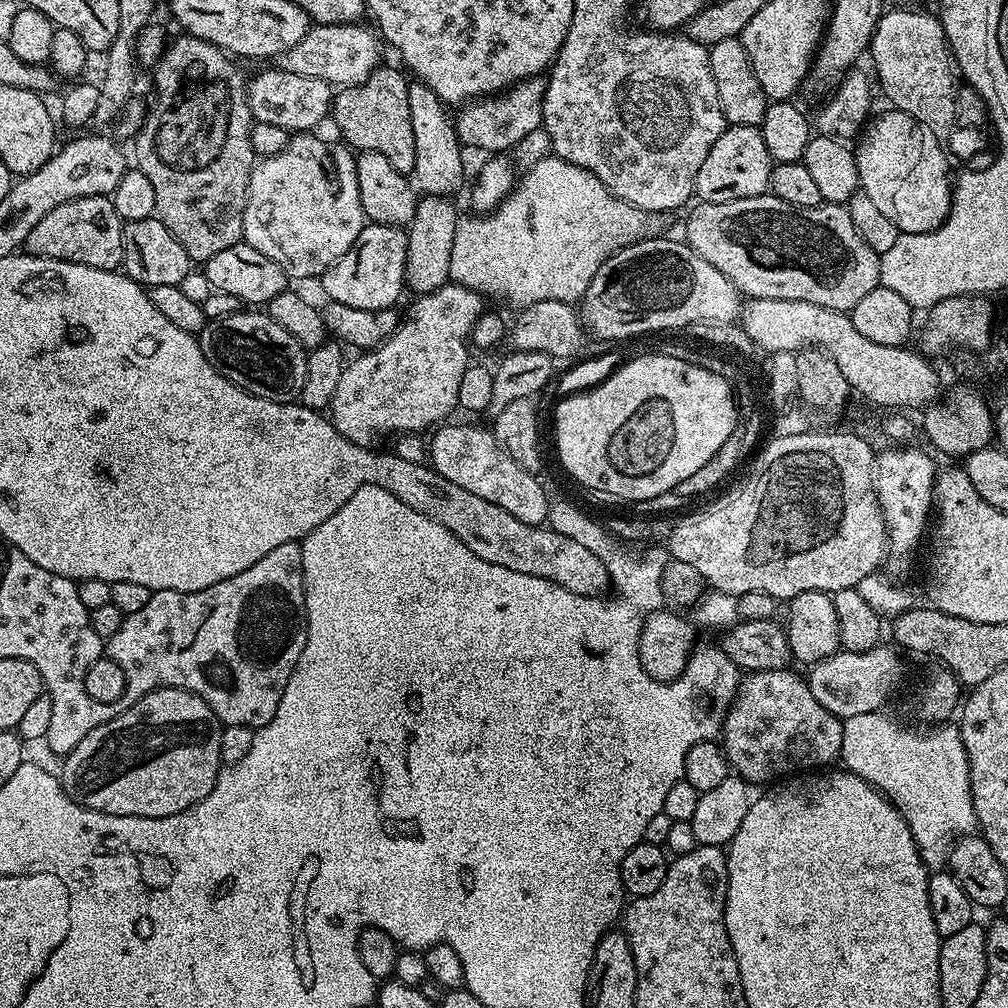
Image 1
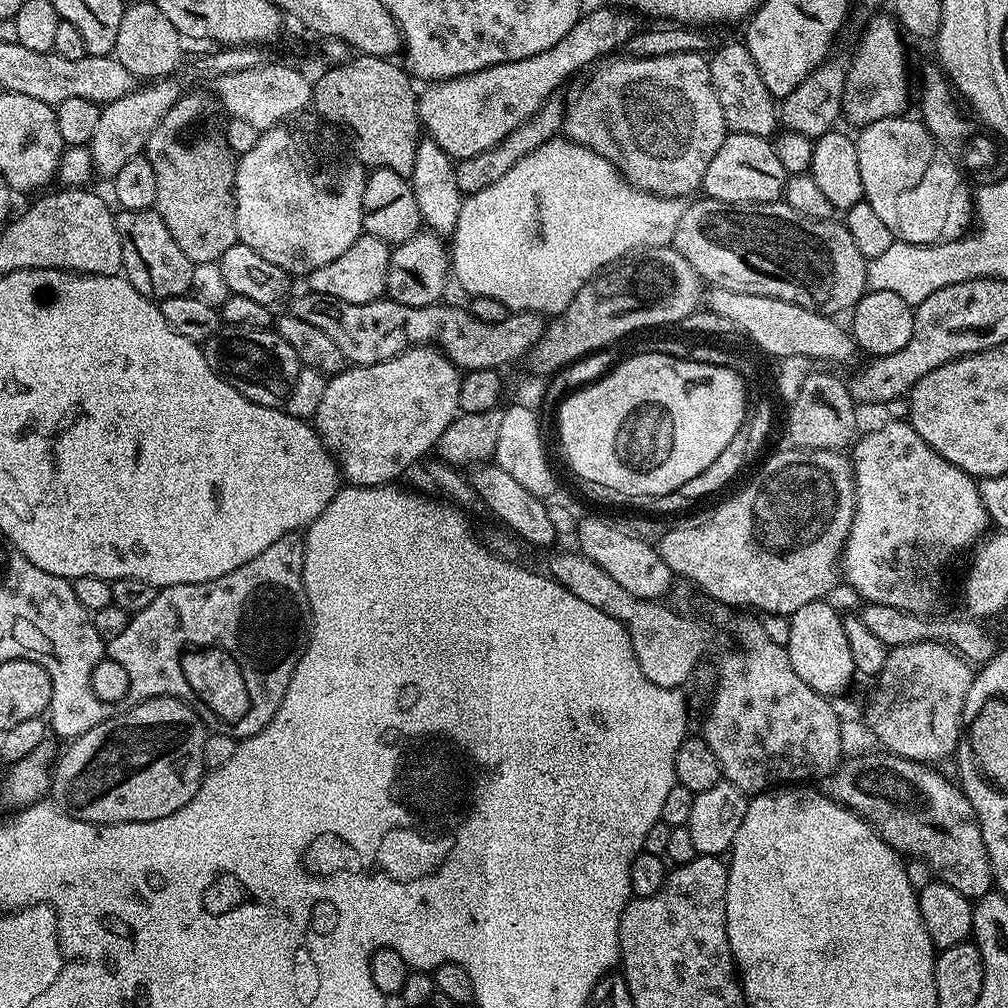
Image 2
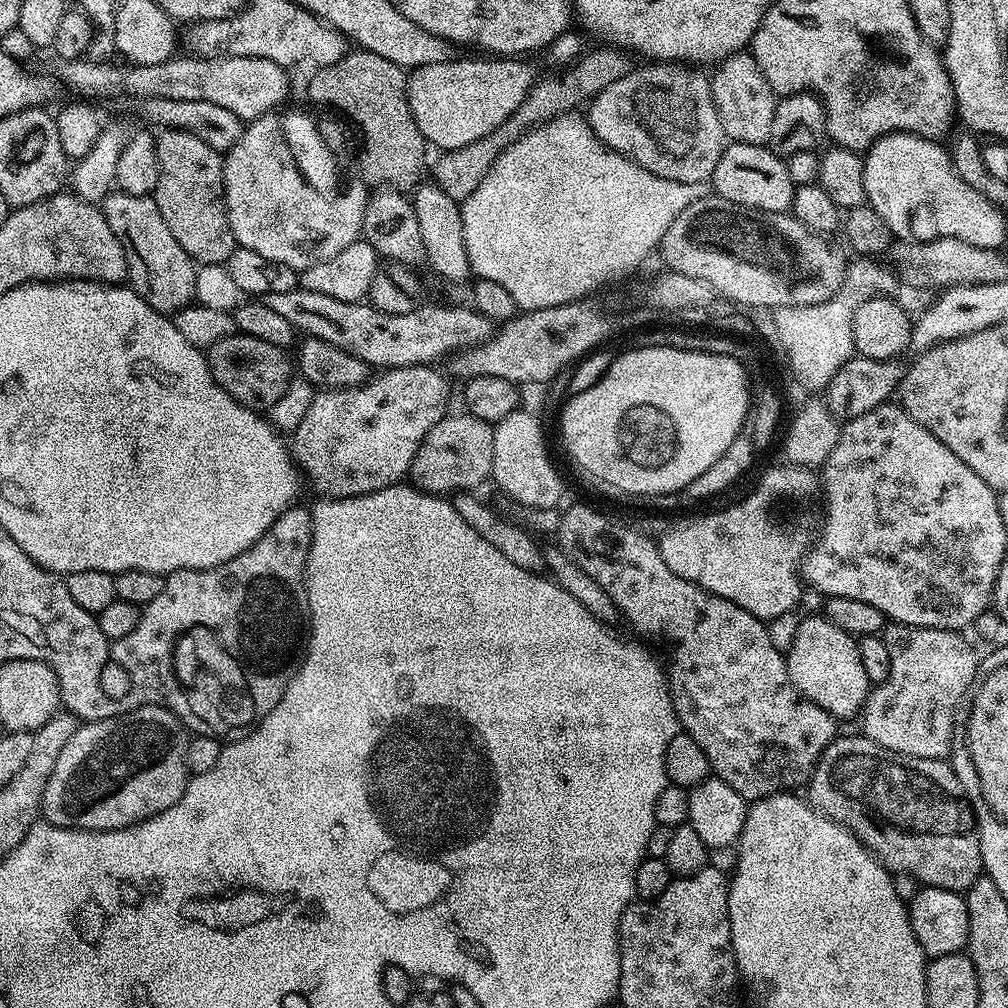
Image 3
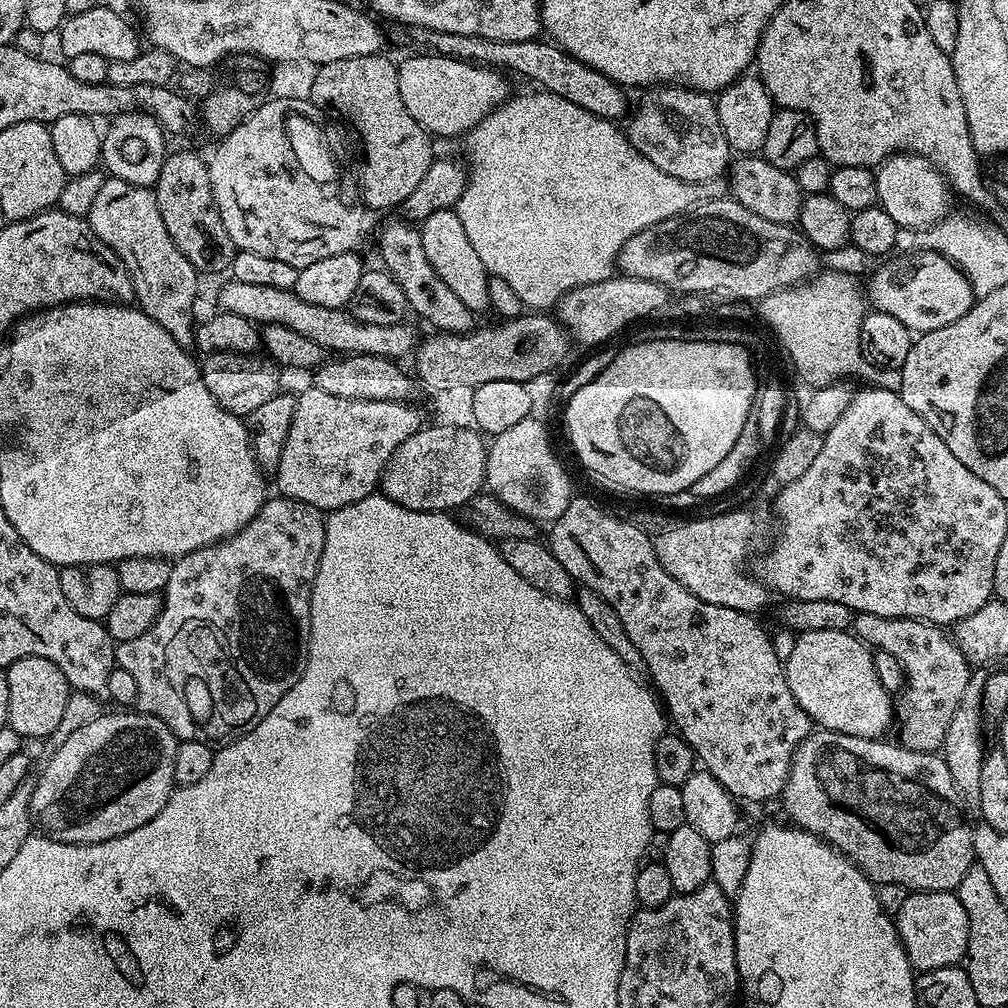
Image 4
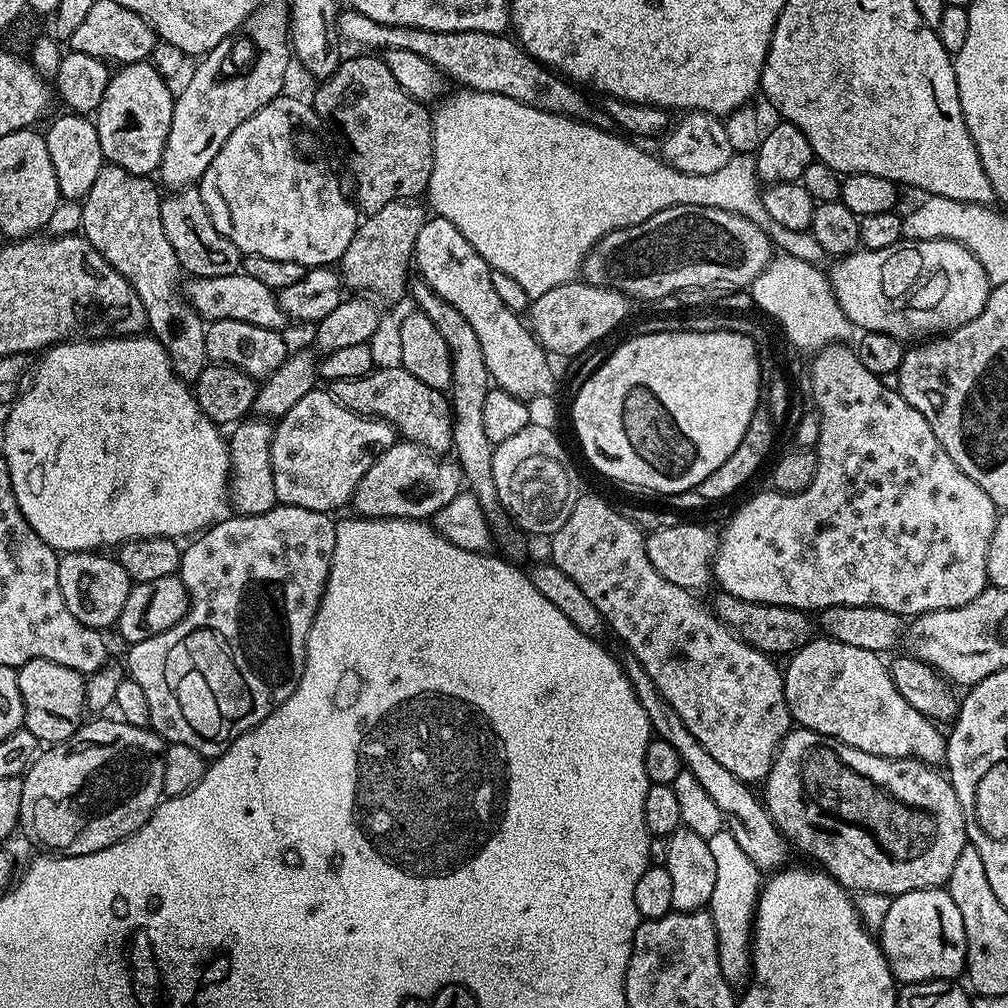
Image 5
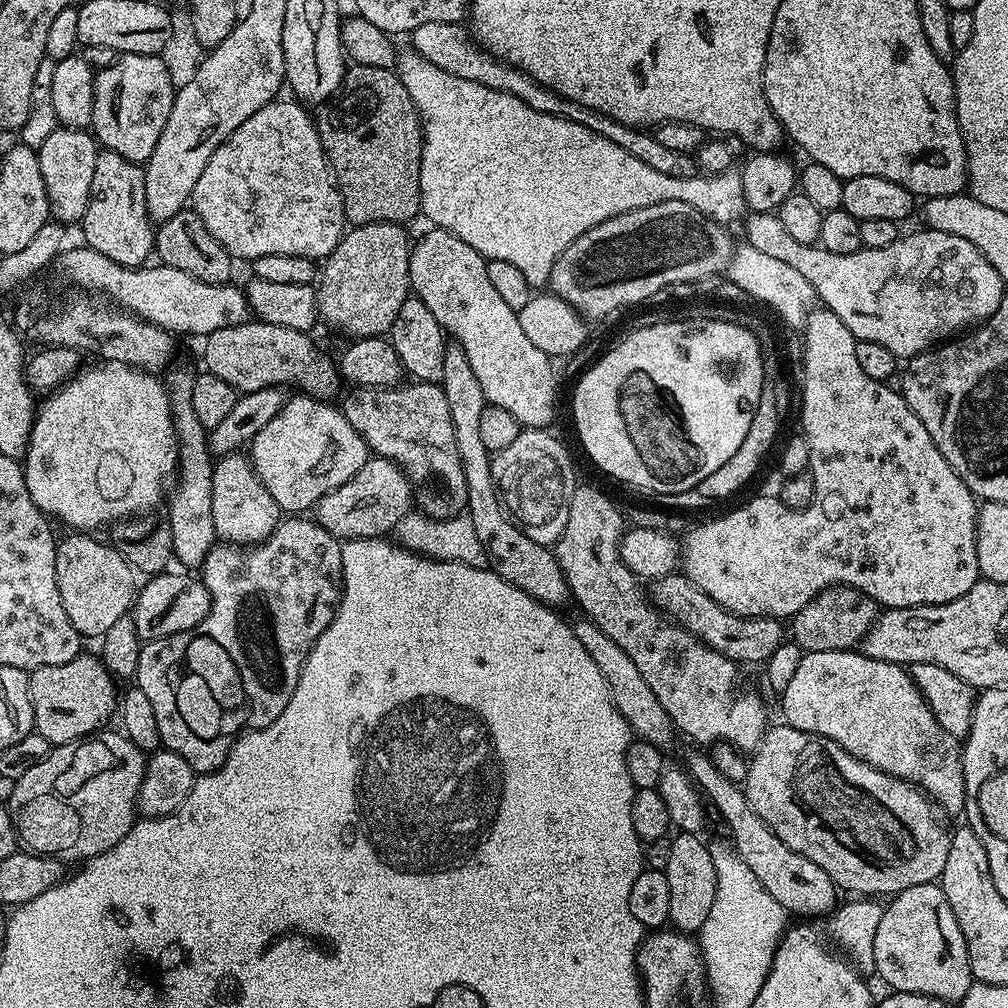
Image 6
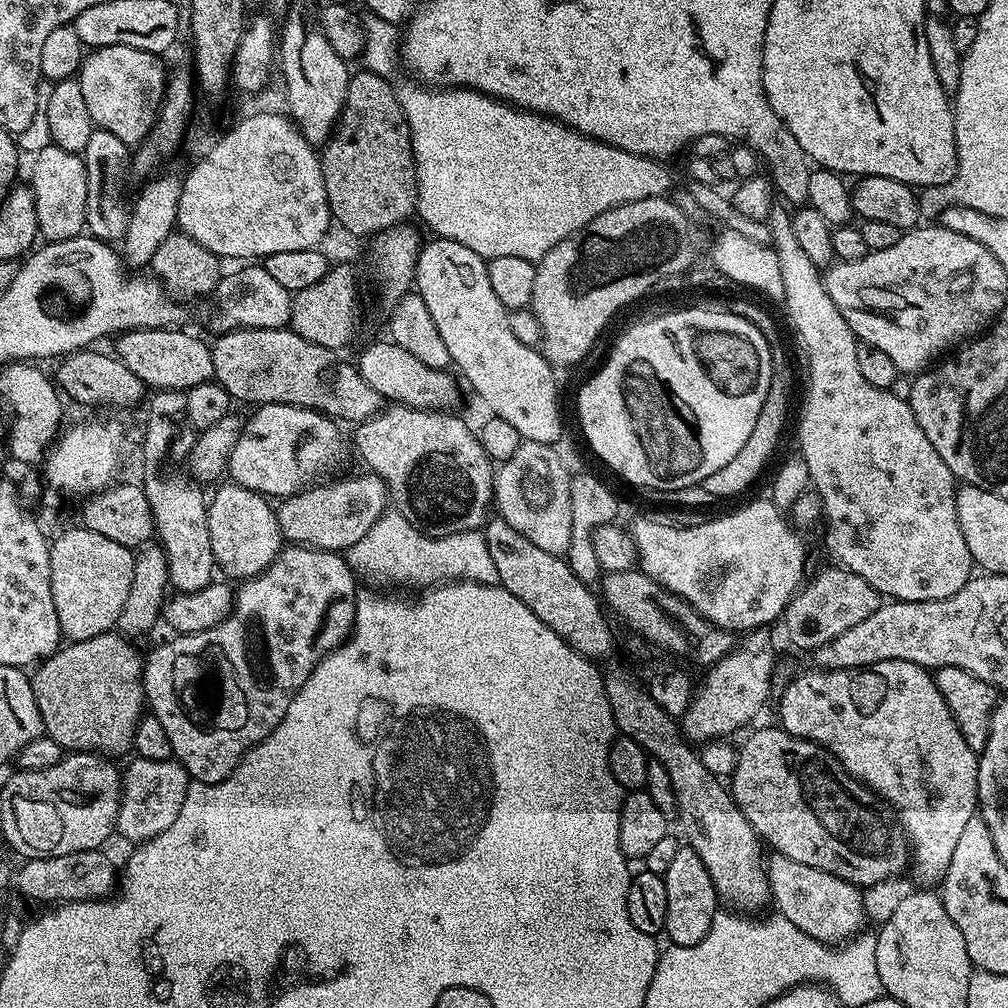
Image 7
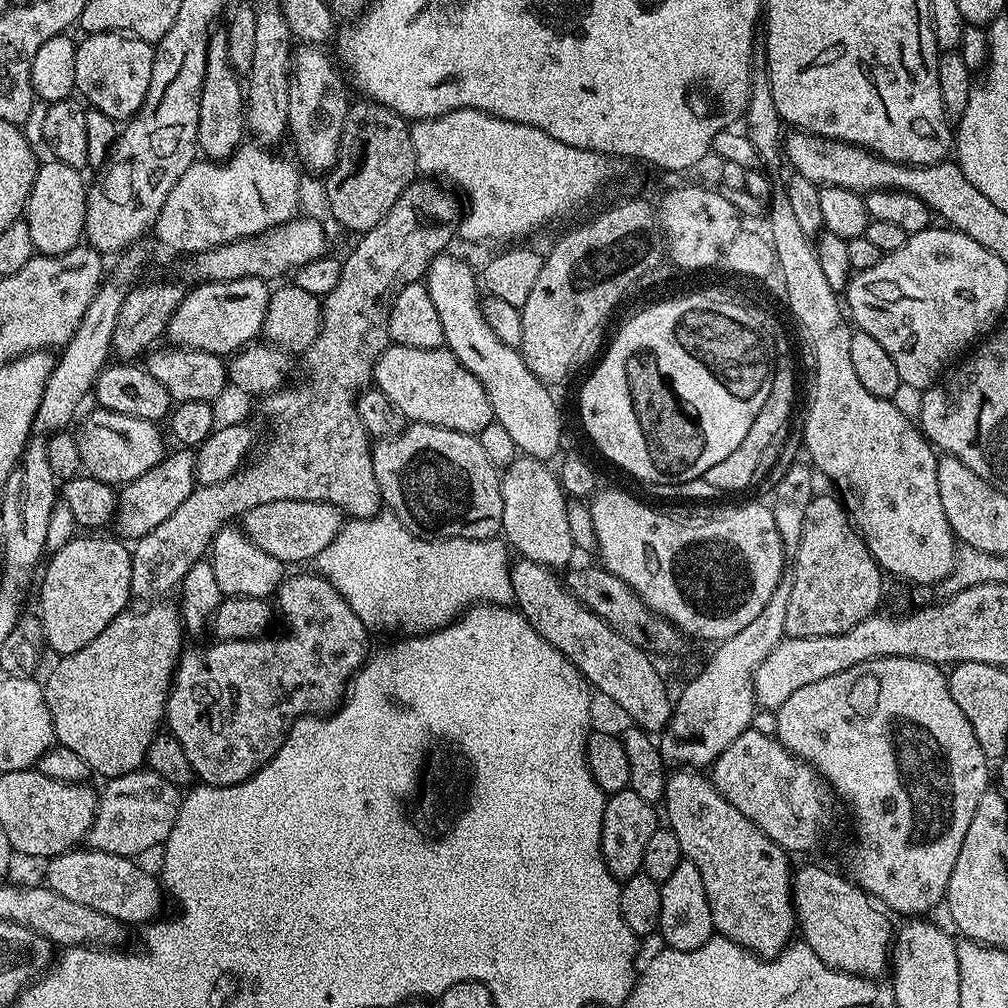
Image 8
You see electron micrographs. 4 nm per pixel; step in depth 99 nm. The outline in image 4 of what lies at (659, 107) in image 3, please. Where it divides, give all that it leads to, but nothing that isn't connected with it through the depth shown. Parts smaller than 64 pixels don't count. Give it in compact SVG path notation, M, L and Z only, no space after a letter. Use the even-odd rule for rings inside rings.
M653 86L639 93L640 101L635 101L630 115L627 117L626 135L629 142L658 170L666 170L666 174L674 174L674 178L682 178L686 182L704 184L708 180L723 177L730 168L730 149L726 142L726 134L722 130L722 122L718 122L718 110L715 99L707 92L695 92L693 88L683 86Z

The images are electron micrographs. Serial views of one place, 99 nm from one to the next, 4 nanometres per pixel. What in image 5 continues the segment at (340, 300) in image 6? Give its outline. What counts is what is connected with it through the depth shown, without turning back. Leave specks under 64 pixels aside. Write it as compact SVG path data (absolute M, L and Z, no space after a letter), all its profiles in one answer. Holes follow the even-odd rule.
M395 200L390 202L390 206L382 206L382 210L367 213L357 223L354 238L350 238L350 246L346 246L346 254L342 254L338 262L345 289L352 291L353 288L356 291L353 293L381 296L384 300L400 300L403 296L405 299L410 288L408 268L410 272L414 264L418 230L422 230L426 219L425 205L416 203L420 202Z

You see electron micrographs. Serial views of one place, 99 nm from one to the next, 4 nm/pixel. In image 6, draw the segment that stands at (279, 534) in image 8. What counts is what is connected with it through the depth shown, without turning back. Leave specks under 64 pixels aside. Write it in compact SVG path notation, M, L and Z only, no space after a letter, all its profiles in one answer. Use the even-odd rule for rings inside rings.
M373 455L358 470L350 482L330 490L319 500L314 509L314 519L331 536L346 540L370 540L391 533L398 521L414 508L414 489L408 475L393 460Z

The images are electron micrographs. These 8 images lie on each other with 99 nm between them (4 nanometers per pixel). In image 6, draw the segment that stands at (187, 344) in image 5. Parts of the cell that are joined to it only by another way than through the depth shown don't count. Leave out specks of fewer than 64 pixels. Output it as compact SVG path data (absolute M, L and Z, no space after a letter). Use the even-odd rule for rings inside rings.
M107 150L97 151L94 162L94 182L82 227L84 227L83 243L87 247L98 250L98 254L106 254L106 258L127 268L139 268L149 263L148 255L151 257L156 247L156 233L154 221L149 218L146 210L146 186L144 185L144 169L141 165L122 158L122 154L114 154ZM175 368L167 373L166 387L168 401L172 407L172 421L176 427L176 444L180 447L180 458L174 491L166 500L166 519L170 526L170 534L174 538L175 563L188 570L196 570L203 565L209 550L215 548L218 543L212 501L214 457L208 447L209 429L204 428L202 422L198 422L198 413L194 410L194 382L197 373L188 368Z

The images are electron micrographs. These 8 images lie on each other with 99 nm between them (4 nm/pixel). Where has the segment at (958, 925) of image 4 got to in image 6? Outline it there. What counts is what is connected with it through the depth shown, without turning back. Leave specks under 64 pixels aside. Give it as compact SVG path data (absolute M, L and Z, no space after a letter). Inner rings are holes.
M933 882L922 886L910 886L910 890L896 893L884 904L882 922L878 922L878 934L874 934L875 975L881 976L893 992L921 992L939 1000L959 1002L974 983L970 970L970 958L958 918L946 902L946 894L939 883Z

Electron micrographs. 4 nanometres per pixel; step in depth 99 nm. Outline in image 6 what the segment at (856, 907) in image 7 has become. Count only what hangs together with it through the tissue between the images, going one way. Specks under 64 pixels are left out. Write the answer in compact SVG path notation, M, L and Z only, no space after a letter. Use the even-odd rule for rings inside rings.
M696 751L700 752L692 752L688 756L688 764L686 763L688 775L696 781L697 788L706 797L714 812L716 807L717 814L724 819L732 847L736 849L742 862L746 862L746 866L754 870L758 882L762 882L762 886L770 890L770 898L778 901L785 912L789 914L797 912L800 918L824 915L827 917L838 904L838 899L836 900L838 889L830 874L826 874L822 866L814 866L810 858L802 858L802 854L790 850L790 846L786 846L782 838L778 838L778 834L774 834L770 826L766 826L766 822L762 822L762 818L754 814L750 802L744 796L743 787L739 783L732 784L730 777L723 776L719 766L704 753L707 751Z

